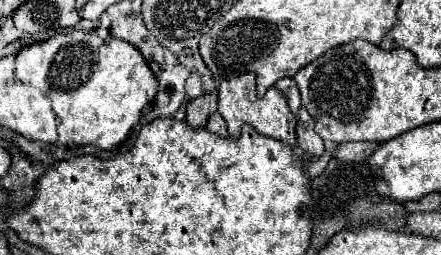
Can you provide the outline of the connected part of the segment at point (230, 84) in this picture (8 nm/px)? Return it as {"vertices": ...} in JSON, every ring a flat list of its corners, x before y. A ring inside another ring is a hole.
{"vertices":[[240,74,222,78,218,86,218,112,228,124,230,138,240,136,240,128,250,124,258,134,280,138,290,148,296,148,296,116,290,112,286,96,280,96,280,91,274,87,267,90,262,98,256,98,256,76,254,74]]}

